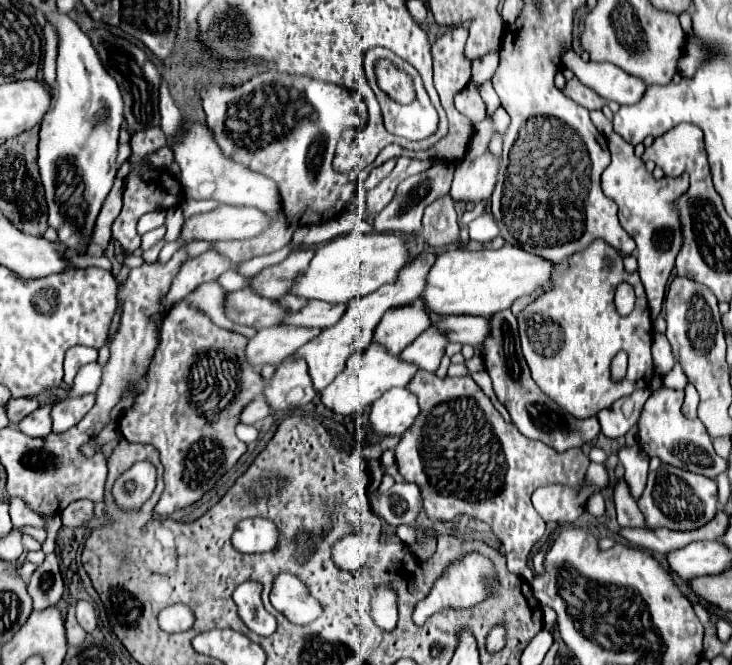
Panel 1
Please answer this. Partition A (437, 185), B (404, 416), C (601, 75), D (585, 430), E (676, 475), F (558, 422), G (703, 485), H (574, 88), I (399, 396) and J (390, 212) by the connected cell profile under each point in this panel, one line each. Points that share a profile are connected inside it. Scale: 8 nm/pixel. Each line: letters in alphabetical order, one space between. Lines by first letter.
A J
B I
C
D F
E G
H

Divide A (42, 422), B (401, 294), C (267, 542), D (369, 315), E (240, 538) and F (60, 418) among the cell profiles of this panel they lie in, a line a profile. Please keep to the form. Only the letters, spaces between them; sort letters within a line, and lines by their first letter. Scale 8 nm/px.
A
B D
C E
F

